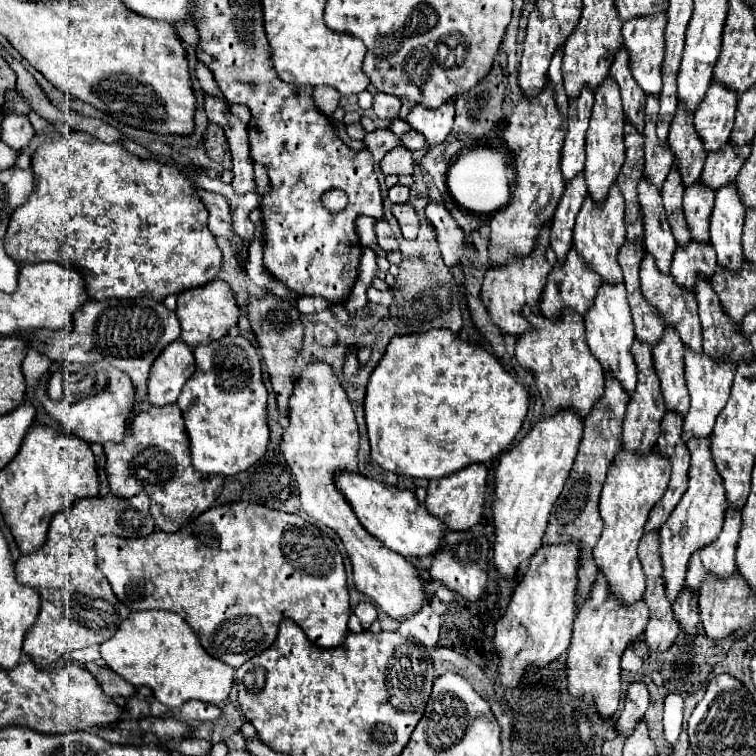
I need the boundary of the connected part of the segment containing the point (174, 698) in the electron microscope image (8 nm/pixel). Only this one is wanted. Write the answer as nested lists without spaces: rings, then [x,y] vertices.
[[[133,611],[121,621],[117,633],[99,645],[107,667],[135,687],[153,689],[157,701],[171,709],[197,699],[219,705],[233,685],[233,669],[211,657],[183,617],[173,611]]]

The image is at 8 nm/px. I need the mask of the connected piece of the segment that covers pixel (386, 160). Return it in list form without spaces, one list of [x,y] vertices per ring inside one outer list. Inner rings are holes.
[[[395,147],[381,159],[379,167],[385,175],[413,175],[413,167],[415,167],[413,151],[405,147]]]

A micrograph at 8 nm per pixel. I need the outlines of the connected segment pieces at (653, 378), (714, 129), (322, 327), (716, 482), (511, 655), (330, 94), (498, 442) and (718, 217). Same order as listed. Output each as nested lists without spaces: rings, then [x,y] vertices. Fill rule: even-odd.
[[[633,341],[631,345],[631,353],[635,357],[637,363],[637,389],[631,395],[629,403],[627,403],[627,411],[623,417],[623,445],[629,451],[639,451],[645,453],[651,449],[651,445],[657,441],[657,433],[659,433],[659,423],[661,417],[665,415],[665,399],[661,397],[661,381],[657,377],[657,371],[653,367],[653,355],[651,355],[651,347],[645,345],[643,341]]]
[[[711,81],[701,105],[697,105],[693,121],[707,153],[719,151],[729,141],[735,119],[735,105],[737,95],[733,89],[725,89],[725,85]]]
[[[325,323],[315,325],[315,341],[323,347],[337,347],[339,345],[339,335]]]
[[[691,437],[687,441],[691,451],[691,469],[689,469],[689,489],[661,527],[661,561],[663,561],[663,577],[667,587],[667,597],[673,603],[677,593],[681,591],[685,583],[687,563],[695,549],[705,547],[707,543],[715,541],[725,517],[725,487],[721,485],[721,475],[717,473],[717,467],[713,465],[711,449],[709,449],[711,437]]]
[[[571,541],[567,545],[543,545],[529,561],[529,567],[523,573],[523,579],[517,585],[515,595],[511,597],[511,603],[503,619],[497,623],[497,631],[493,639],[493,649],[501,657],[499,669],[501,669],[503,685],[515,687],[527,665],[531,663],[547,665],[569,649],[569,637],[573,635],[573,617],[577,615],[579,609],[577,607],[577,585],[579,585],[577,573],[581,569],[579,559],[581,559],[581,545],[577,545],[577,541]]]
[[[317,87],[313,91],[313,97],[315,97],[315,105],[327,115],[331,117],[331,113],[339,107],[339,93],[337,89],[329,89],[329,87]]]
[[[433,329],[427,333],[411,333],[411,335],[399,335],[393,337],[383,359],[375,367],[369,383],[367,383],[367,397],[365,397],[365,419],[367,419],[367,431],[369,431],[369,443],[371,443],[371,459],[385,471],[391,471],[395,475],[405,475],[405,477],[419,477],[419,479],[441,479],[447,477],[467,465],[473,463],[485,463],[493,457],[497,457],[501,451],[505,451],[511,441],[515,439],[517,431],[521,429],[525,415],[529,409],[529,391],[517,383],[505,369],[503,365],[487,353],[481,345],[467,343],[459,339],[453,331],[447,329]]]
[[[723,185],[717,189],[715,207],[711,215],[711,245],[717,253],[717,263],[727,269],[739,269],[743,263],[741,229],[745,219],[745,205],[737,193],[737,185]]]

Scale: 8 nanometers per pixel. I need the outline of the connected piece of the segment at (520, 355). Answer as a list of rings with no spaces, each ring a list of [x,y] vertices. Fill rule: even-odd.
[[[527,305],[521,313],[529,321],[531,329],[517,337],[515,357],[521,367],[533,373],[543,397],[543,413],[573,407],[581,417],[587,417],[593,403],[603,393],[605,373],[587,345],[583,317],[573,309],[565,309],[557,319],[549,319],[541,311],[533,313],[533,309],[529,309]]]

